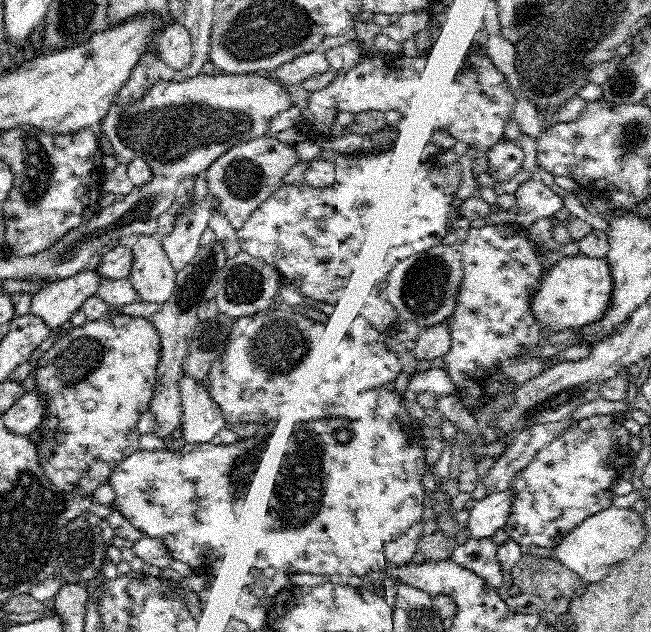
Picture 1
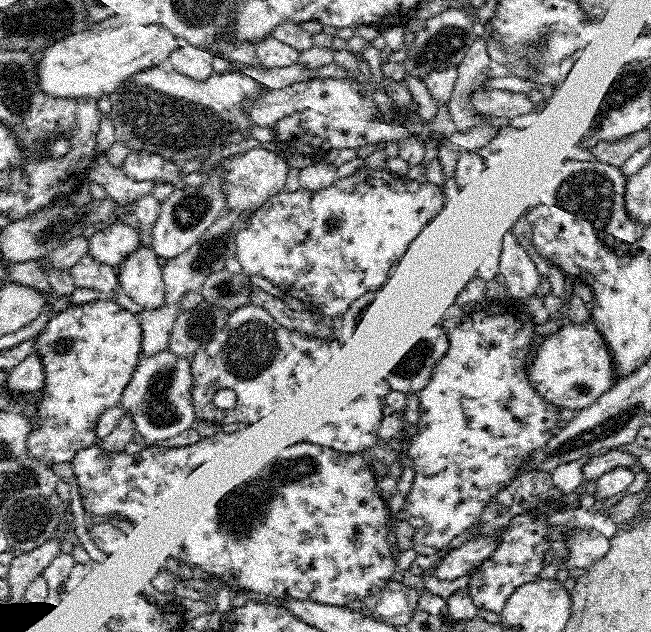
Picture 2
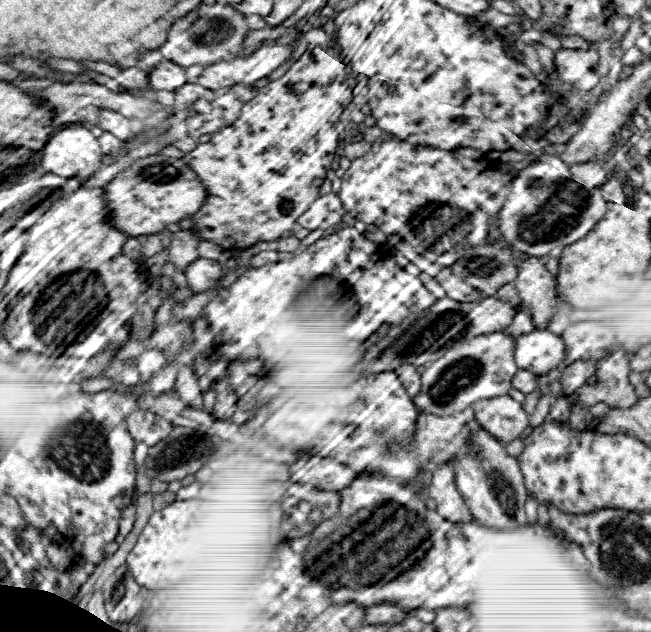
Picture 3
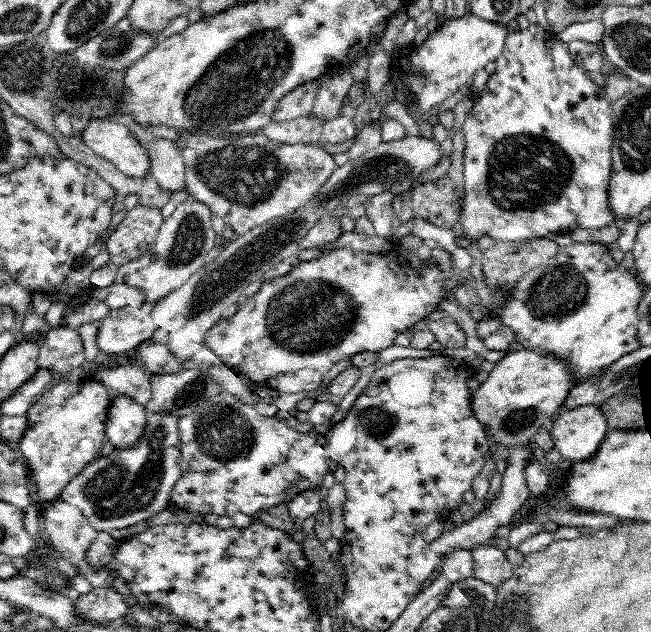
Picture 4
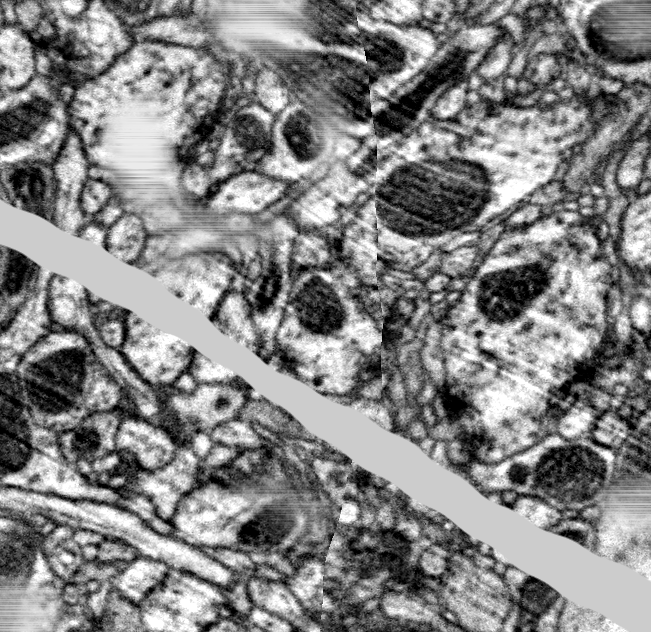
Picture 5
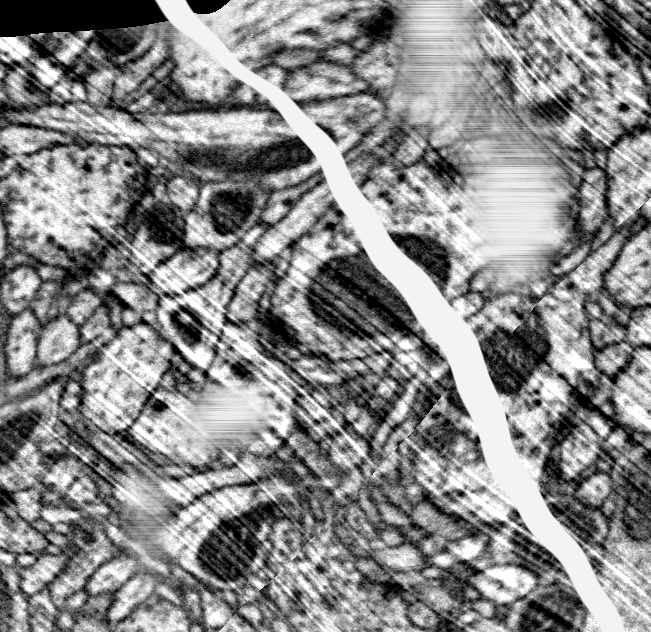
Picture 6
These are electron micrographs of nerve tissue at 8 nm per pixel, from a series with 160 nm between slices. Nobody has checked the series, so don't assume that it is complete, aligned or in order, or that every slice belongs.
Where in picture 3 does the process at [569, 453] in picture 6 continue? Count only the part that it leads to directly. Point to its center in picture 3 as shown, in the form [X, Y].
[260, 63]

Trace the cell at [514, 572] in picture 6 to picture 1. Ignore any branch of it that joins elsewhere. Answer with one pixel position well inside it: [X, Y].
[605, 540]

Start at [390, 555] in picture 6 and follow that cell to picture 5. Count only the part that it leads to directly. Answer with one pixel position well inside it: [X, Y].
[574, 475]

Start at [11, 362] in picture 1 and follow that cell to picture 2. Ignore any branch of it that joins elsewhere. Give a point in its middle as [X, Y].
[16, 305]

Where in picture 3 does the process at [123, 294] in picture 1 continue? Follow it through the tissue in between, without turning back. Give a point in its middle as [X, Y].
[584, 339]

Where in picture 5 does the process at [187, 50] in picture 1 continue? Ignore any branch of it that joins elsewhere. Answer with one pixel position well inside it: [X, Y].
[272, 93]

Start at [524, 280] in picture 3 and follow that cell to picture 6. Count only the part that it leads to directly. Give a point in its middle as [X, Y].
[167, 423]

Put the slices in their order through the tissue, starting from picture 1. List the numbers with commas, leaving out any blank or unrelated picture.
1, 2, 3, 4, 5, 6

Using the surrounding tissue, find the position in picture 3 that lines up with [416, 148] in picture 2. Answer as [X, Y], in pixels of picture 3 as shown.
[229, 380]

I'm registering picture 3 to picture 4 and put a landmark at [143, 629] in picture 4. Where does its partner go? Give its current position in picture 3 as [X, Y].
[515, 49]

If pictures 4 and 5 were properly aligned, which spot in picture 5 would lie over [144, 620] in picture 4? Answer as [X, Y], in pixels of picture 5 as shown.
[217, 554]

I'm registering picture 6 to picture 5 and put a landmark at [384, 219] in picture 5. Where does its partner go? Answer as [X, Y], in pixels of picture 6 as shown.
[317, 317]

